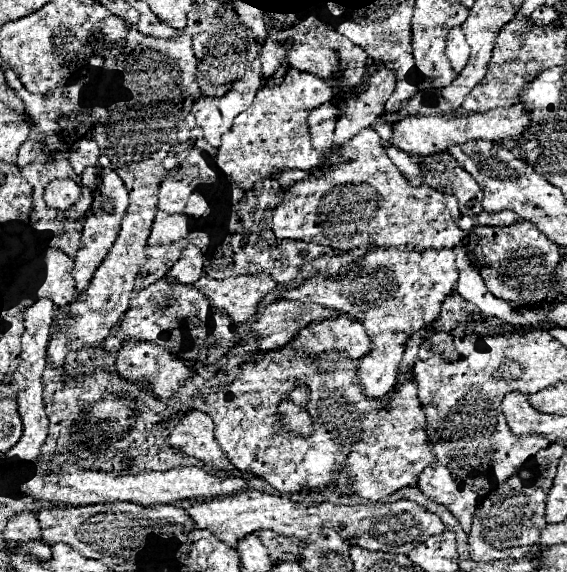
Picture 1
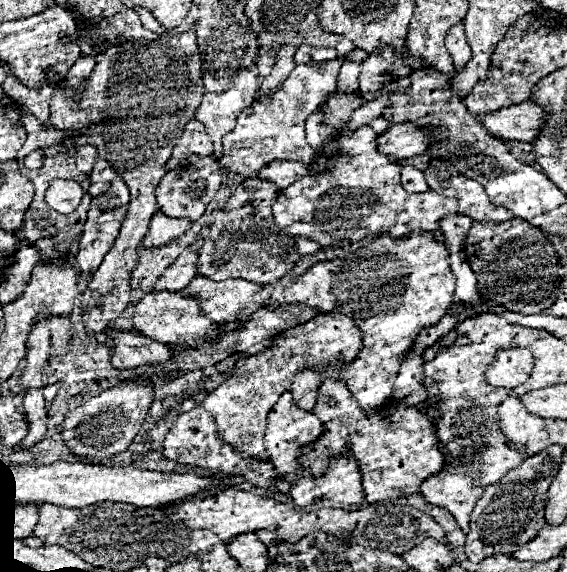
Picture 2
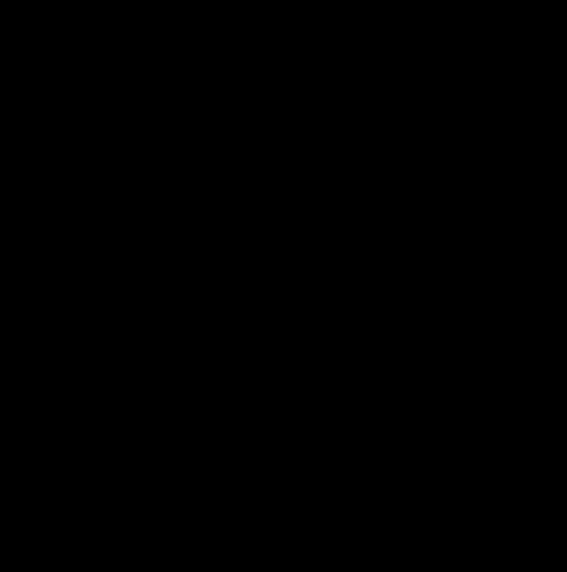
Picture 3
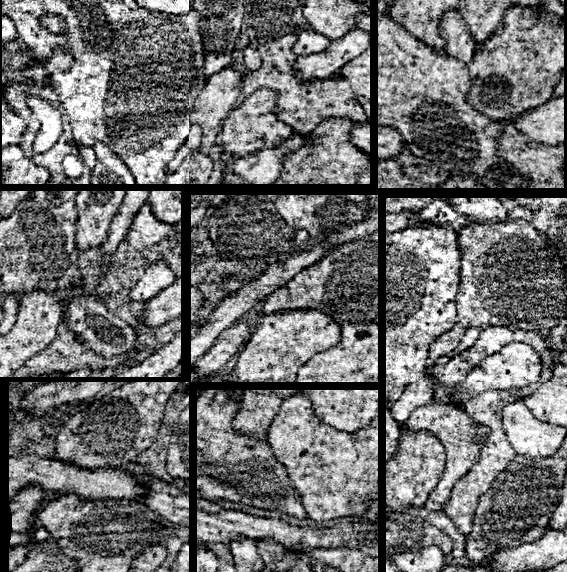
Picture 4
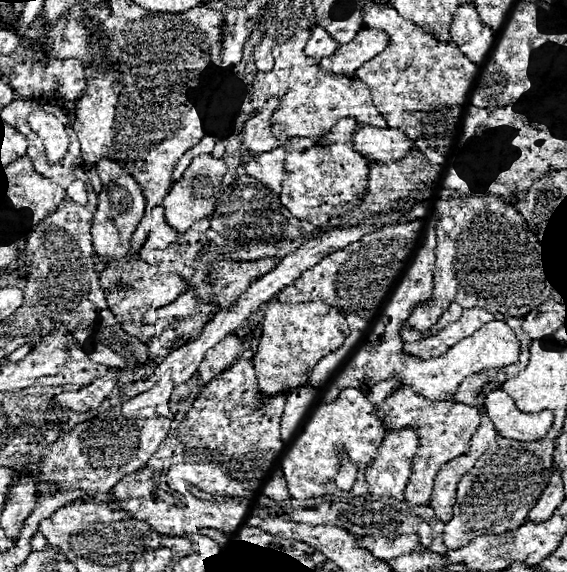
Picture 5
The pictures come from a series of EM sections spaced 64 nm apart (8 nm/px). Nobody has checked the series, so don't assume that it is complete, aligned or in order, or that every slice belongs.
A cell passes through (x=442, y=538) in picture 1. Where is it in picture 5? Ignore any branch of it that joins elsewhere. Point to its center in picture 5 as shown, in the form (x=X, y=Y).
(x=385, y=549)

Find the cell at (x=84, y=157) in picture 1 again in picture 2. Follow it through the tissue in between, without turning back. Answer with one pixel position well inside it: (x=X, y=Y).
(x=85, y=159)

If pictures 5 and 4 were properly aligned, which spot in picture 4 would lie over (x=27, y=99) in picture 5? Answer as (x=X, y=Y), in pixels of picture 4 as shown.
(x=23, y=80)

